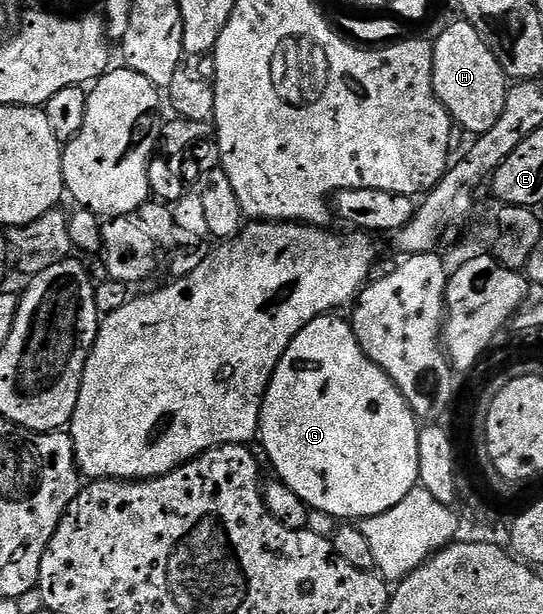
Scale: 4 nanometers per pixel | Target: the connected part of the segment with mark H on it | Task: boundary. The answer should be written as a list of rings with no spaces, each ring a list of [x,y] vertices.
[[[457,19],[446,27],[433,41],[433,90],[438,100],[445,106],[451,119],[458,125],[472,132],[474,136],[486,133],[499,121],[510,86],[506,72],[499,64],[491,48],[484,42],[479,31],[466,20]]]

